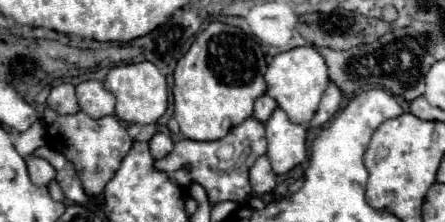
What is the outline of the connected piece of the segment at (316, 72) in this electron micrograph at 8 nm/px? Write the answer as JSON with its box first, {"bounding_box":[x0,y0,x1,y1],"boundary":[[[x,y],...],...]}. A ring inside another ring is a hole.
{"bounding_box":[265,46,331,124],"boundary":[[[311,46],[279,52],[273,58],[273,62],[269,64],[269,68],[265,72],[265,80],[267,80],[267,94],[271,98],[277,98],[279,108],[283,108],[289,114],[289,120],[297,122],[297,124],[309,124],[309,120],[313,118],[313,114],[319,108],[319,100],[321,100],[325,88],[331,82],[325,60]]]}

